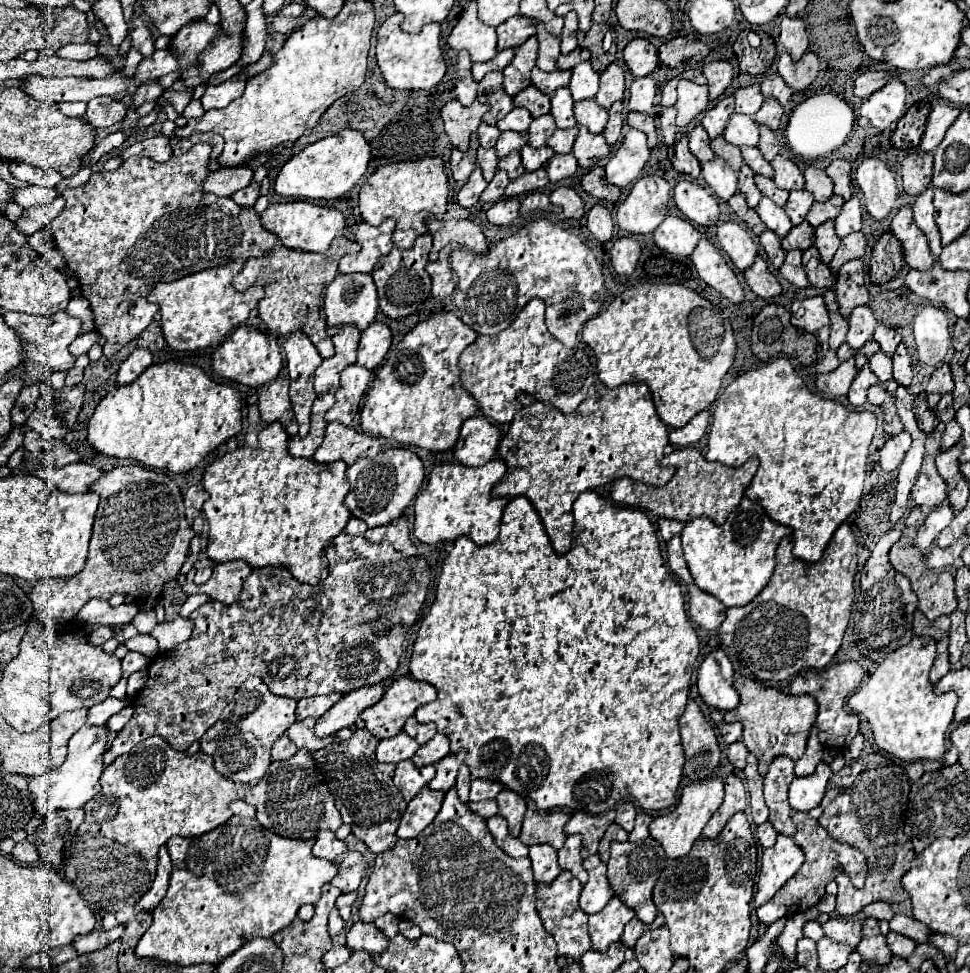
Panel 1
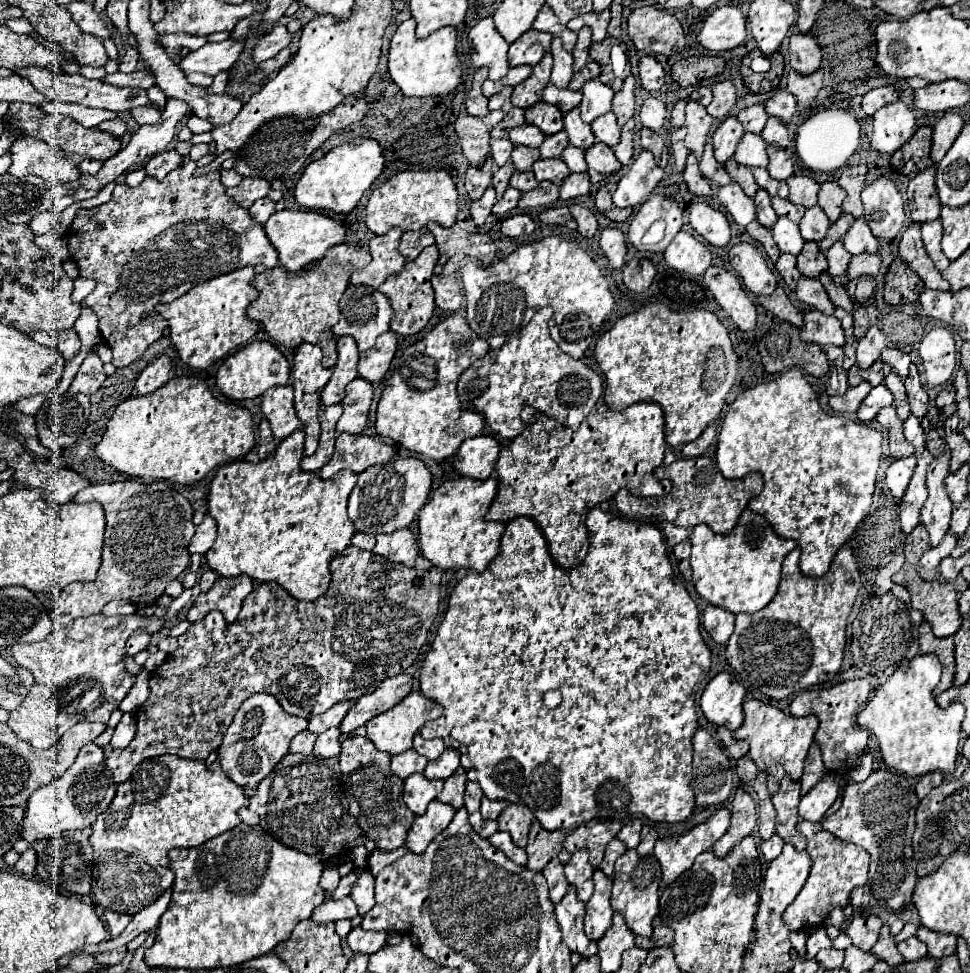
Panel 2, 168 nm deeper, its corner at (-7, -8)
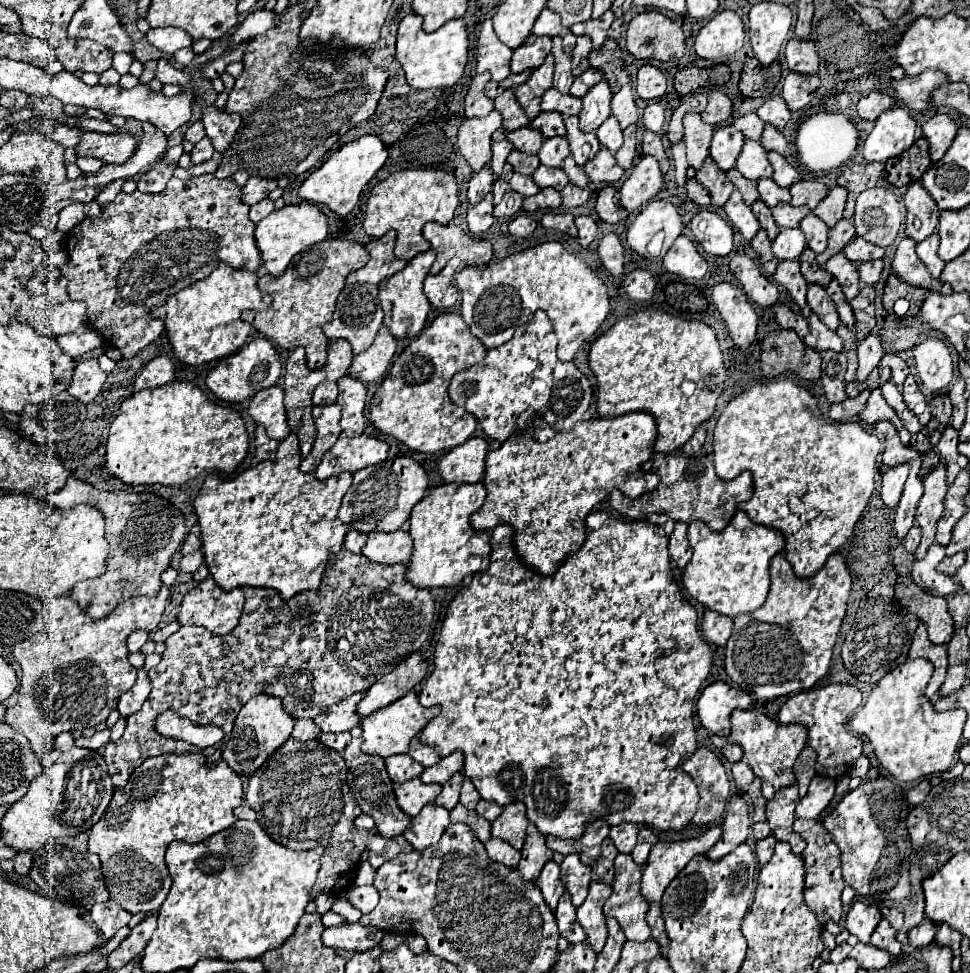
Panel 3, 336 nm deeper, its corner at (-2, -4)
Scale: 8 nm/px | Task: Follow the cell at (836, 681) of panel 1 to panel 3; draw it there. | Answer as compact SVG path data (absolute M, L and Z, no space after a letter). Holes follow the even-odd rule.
M835 683L827 685L823 689L811 689L811 691L801 691L793 697L787 699L787 703L779 711L779 721L781 723L803 723L809 731L809 747L815 749L817 753L817 773L827 775L827 777L841 777L845 775L855 759L861 755L861 737L853 735L847 729L847 721L853 717L855 709L861 705L861 691L851 685L851 683Z

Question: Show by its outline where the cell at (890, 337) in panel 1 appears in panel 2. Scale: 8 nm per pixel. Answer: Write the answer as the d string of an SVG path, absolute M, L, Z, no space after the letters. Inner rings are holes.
M884 349L882 351L882 357L880 357L882 361L886 361L886 363L890 363L892 365L892 369L894 369L894 373L898 375L898 377L906 377L908 375L908 367L910 367L910 357L906 355L906 353L902 353L902 351L898 351L898 349Z

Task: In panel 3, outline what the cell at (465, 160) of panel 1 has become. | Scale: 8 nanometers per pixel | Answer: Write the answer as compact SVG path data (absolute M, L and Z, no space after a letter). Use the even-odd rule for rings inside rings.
M485 165L479 173L473 173L473 177L469 179L469 189L467 189L469 203L471 205L479 203L491 191L493 181L495 181L495 177L493 177L493 171L489 165Z

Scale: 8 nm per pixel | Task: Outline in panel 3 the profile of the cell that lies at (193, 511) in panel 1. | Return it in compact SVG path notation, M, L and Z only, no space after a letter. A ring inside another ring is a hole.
M189 533L187 539L185 539L185 543L183 543L183 547L181 547L181 553L187 555L187 553L195 553L199 549L201 549L201 539L195 533Z

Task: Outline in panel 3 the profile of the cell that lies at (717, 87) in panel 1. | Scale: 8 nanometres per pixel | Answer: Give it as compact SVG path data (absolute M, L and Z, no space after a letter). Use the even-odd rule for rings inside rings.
M713 89L709 93L709 103L707 103L705 111L701 113L701 117L709 125L725 123L731 117L731 99L725 93L721 93L719 89Z

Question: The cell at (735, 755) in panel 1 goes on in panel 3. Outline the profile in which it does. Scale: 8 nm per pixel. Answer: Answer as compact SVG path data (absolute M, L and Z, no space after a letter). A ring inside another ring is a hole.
M743 761L733 763L733 779L735 779L735 785L737 785L741 791L747 791L747 789L749 789L753 777L755 777L755 775L753 775L753 771L751 771L751 767L749 767L747 763L743 763Z

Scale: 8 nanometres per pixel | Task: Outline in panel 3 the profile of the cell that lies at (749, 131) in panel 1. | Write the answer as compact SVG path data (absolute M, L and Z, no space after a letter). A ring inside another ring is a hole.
M745 139L745 145L739 153L735 167L743 173L743 177L751 181L759 177L771 177L773 173L771 163L767 161L767 151L761 147L759 141L753 141L753 139Z

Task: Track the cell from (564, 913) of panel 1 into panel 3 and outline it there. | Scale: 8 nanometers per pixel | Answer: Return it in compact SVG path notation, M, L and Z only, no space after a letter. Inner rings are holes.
M565 891L559 899L559 905L555 909L555 919L557 919L557 925L559 925L559 933L561 937L565 937L569 943L581 943L585 941L585 933L583 933L583 927L577 923L577 917L575 917L575 907L571 903L571 895Z

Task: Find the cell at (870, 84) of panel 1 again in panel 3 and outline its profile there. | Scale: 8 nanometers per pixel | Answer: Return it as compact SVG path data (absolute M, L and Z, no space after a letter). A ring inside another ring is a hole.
M873 91L873 93L869 93L869 95L865 95L865 97L859 99L857 113L861 115L861 119L875 121L879 117L879 113L891 109L893 105L895 105L895 101L889 95L881 93L881 91Z

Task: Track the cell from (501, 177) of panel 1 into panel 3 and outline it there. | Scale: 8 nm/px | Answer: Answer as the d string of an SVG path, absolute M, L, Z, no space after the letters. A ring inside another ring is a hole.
M507 191L505 197L501 199L499 205L495 205L495 211L493 215L495 217L515 217L515 213L519 211L519 197L513 193L513 191Z

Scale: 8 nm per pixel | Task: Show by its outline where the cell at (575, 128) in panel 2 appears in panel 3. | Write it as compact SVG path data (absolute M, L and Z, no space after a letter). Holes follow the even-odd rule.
M573 115L573 117L567 117L565 119L565 127L567 127L567 141L569 141L569 147L571 147L571 153L577 161L577 165L585 165L601 147L601 143L597 141L595 133L583 133L579 129L579 119Z

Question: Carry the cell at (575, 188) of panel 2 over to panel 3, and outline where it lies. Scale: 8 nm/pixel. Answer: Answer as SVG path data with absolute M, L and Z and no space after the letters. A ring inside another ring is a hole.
M567 183L565 189L561 191L561 199L563 199L563 207L571 209L571 207L577 207L577 205L583 205L587 199L589 199L591 191L587 189L581 189L581 187L575 187L573 183Z

